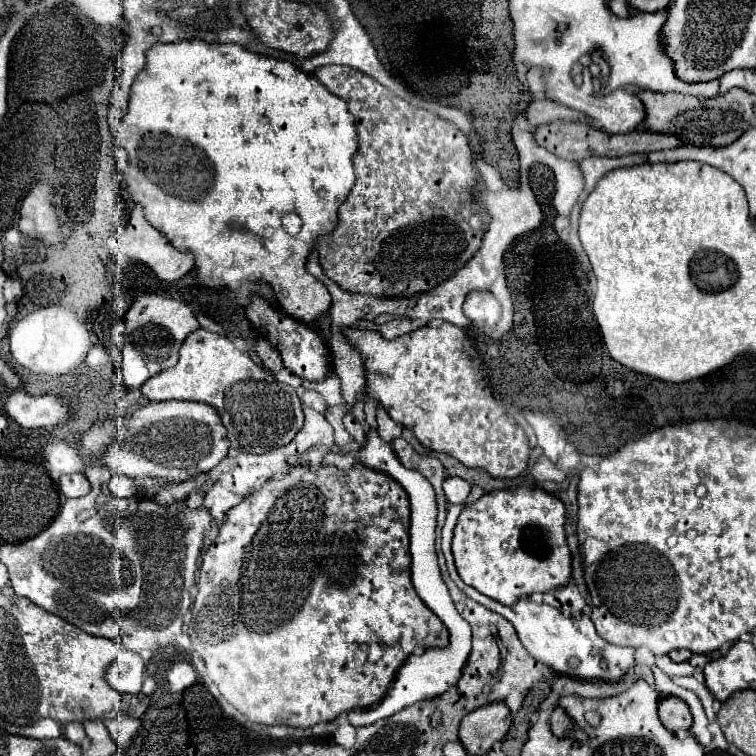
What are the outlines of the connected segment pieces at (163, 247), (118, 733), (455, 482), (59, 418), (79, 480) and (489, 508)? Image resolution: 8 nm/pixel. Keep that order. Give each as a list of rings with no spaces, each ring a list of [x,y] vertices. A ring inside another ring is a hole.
[[[137,204],[131,212],[131,218],[129,218],[129,224],[107,238],[107,248],[111,254],[123,254],[123,256],[129,256],[129,258],[135,258],[147,266],[151,266],[151,270],[165,282],[175,282],[175,280],[181,280],[195,264],[195,258],[193,258],[193,252],[181,252],[177,248],[173,248],[169,244],[169,240],[157,230],[153,228],[149,222],[145,222],[145,214],[143,214],[143,208],[141,204]]]
[[[121,714],[121,716],[117,716],[117,718],[107,720],[105,726],[109,728],[109,732],[111,732],[111,736],[115,738],[115,742],[121,746],[121,744],[129,742],[129,740],[135,736],[135,732],[137,732],[137,728],[139,728],[139,720]]]
[[[451,476],[443,482],[443,490],[445,490],[445,496],[451,504],[465,504],[469,492],[473,488],[473,482],[461,478],[461,476]]]
[[[17,390],[5,402],[5,412],[23,428],[45,428],[69,420],[69,408],[61,396],[29,396]]]
[[[69,474],[59,478],[59,490],[65,498],[79,498],[91,492],[91,484],[85,474]]]
[[[517,486],[489,492],[475,504],[467,504],[459,516],[453,536],[453,556],[459,576],[481,594],[511,606],[533,592],[549,592],[571,580],[571,550],[565,540],[565,504],[539,486]]]

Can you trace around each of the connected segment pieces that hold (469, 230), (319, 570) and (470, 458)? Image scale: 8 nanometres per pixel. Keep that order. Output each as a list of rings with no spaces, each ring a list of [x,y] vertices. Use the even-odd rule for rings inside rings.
[[[321,66],[313,76],[345,98],[359,134],[357,180],[339,208],[335,230],[315,244],[317,252],[321,246],[325,274],[349,292],[373,296],[429,292],[477,252],[489,220],[471,196],[477,170],[467,136],[455,124],[411,108],[355,68]]]
[[[357,464],[351,470],[339,470],[331,466],[317,468],[291,468],[285,480],[269,480],[263,490],[247,496],[241,504],[227,512],[227,522],[219,528],[217,540],[207,548],[203,556],[203,566],[197,582],[197,596],[193,604],[193,620],[189,624],[189,636],[193,648],[201,654],[209,678],[217,684],[223,694],[220,708],[230,718],[239,723],[250,721],[267,729],[285,724],[295,728],[313,728],[319,722],[335,720],[341,712],[351,712],[355,708],[367,708],[379,702],[391,688],[393,678],[401,664],[411,656],[417,646],[437,648],[449,644],[449,632],[445,624],[421,602],[417,596],[411,576],[409,576],[409,498],[403,488],[399,488],[389,476],[369,470]]]
[[[431,320],[425,328],[399,336],[395,340],[385,340],[377,332],[369,330],[345,330],[353,346],[357,346],[365,358],[367,372],[367,392],[381,402],[389,416],[415,432],[415,438],[435,450],[445,452],[459,460],[467,468],[485,470],[493,478],[517,478],[529,462],[529,440],[523,428],[505,412],[503,404],[491,394],[489,378],[483,362],[475,354],[475,348],[467,334],[445,322]]]

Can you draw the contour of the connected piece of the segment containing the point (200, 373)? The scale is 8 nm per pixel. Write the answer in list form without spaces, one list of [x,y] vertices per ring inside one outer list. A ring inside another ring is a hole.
[[[203,328],[187,336],[177,366],[149,378],[141,386],[141,394],[149,400],[195,400],[213,406],[227,428],[231,446],[251,454],[265,454],[289,444],[305,420],[301,400],[291,386],[277,382],[269,370],[239,352],[227,336]]]

